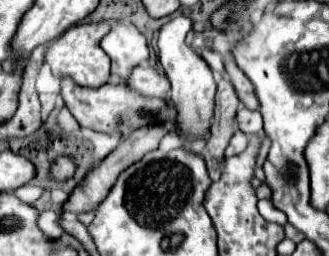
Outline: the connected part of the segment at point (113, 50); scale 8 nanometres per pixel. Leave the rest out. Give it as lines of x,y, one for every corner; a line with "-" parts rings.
117,21
111,31
101,39
103,51
111,57
111,73
125,79
135,65
149,59
149,49
145,37
137,27

